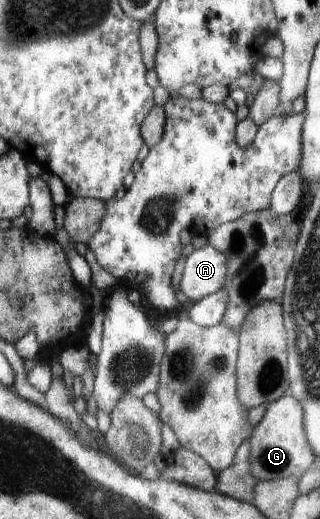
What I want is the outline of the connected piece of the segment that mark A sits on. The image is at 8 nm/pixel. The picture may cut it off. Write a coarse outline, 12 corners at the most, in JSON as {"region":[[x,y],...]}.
{"region":[[207,245],[185,257],[178,276],[187,299],[223,289],[228,256]]}

